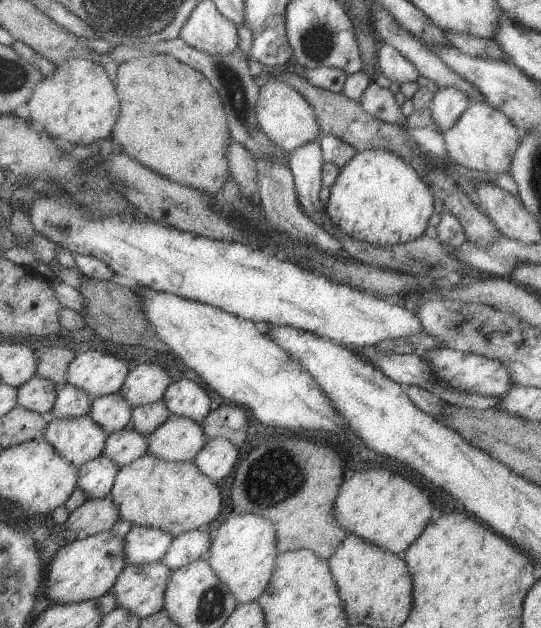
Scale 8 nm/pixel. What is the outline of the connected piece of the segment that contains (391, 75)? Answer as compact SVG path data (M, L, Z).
M382 42L378 58L383 74L400 86L416 81L421 75L416 66L389 43Z

